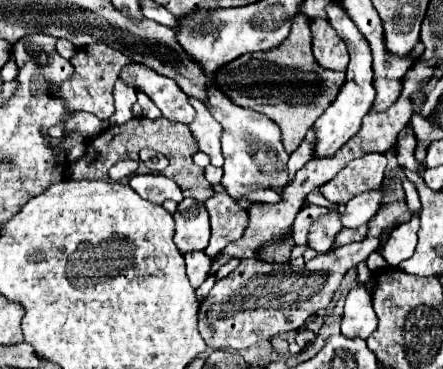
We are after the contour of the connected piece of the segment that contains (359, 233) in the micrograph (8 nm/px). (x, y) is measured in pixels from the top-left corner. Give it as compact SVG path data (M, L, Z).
M368 224L360 226L360 228L342 228L336 236L336 244L344 246L344 244L350 244L350 242L360 242L360 240L364 240L366 232L368 232Z

